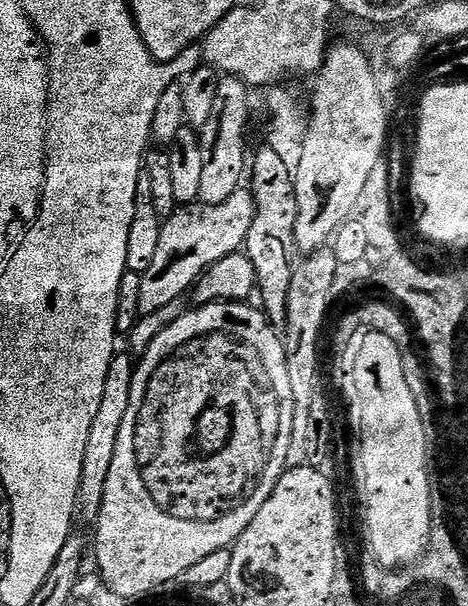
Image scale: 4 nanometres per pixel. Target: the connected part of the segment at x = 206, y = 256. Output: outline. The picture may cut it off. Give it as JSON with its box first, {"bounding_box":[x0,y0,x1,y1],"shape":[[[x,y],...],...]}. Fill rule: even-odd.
{"bounding_box":[137,187,255,317],"shape":[[[246,187],[236,189],[222,203],[192,202],[177,206],[175,212],[161,224],[153,262],[140,276],[137,314],[140,317],[148,316],[168,303],[183,298],[209,266],[239,252],[255,214],[255,201],[251,190]]]}

